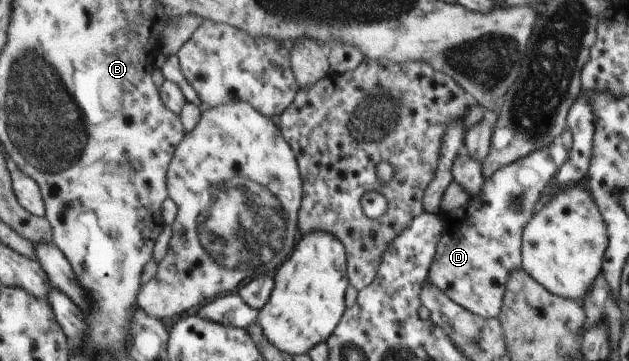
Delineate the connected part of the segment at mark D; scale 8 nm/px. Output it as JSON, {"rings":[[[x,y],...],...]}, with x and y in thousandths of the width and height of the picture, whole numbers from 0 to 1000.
{"rings":[[[884,380],[876,402],[814,446],[773,493],[765,540],[746,551],[736,579],[720,584],[714,618],[728,640],[703,645],[677,781],[684,778],[736,856],[766,881],[789,881],[797,861],[804,778],[830,729],[830,634],[846,604],[849,568],[878,507],[903,418],[890,380]]]}

